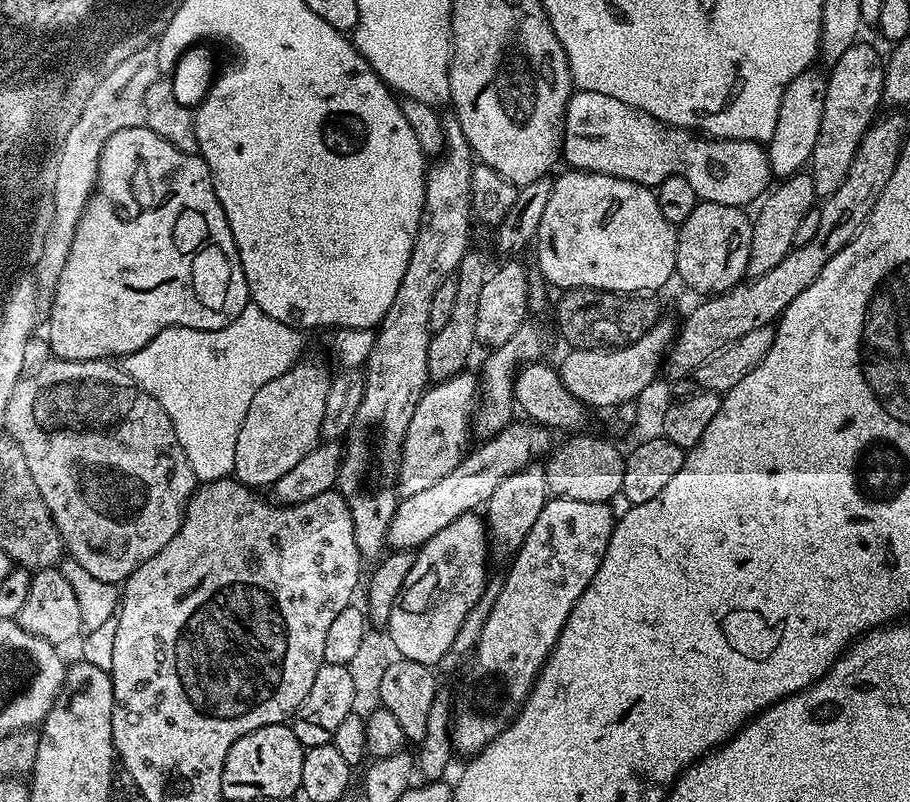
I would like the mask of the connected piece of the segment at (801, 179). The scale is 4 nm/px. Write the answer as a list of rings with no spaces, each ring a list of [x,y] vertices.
[[[796,173],[785,177],[779,184],[781,185],[778,188],[773,187],[767,193],[759,205],[761,208],[758,214],[755,213],[753,217],[750,262],[747,263],[749,277],[765,276],[774,266],[782,262],[782,258],[794,246],[794,235],[799,223],[805,218],[809,209],[815,207],[818,198],[811,173]]]

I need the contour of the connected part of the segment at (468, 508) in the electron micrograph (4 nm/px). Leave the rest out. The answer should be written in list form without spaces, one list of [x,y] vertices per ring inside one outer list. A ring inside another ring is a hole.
[[[523,423],[507,424],[497,436],[487,437],[481,443],[484,444],[481,448],[473,447],[461,460],[460,465],[450,474],[446,474],[446,478],[434,482],[434,486],[422,490],[419,494],[403,497],[397,503],[394,518],[390,518],[387,547],[392,550],[420,549],[423,544],[430,542],[430,538],[434,538],[434,534],[438,534],[438,530],[446,530],[446,526],[450,526],[450,522],[454,522],[459,516],[483,509],[490,494],[498,490],[502,478],[510,478],[510,474],[527,468],[540,458],[536,456],[543,457],[553,447],[553,433],[540,424]]]

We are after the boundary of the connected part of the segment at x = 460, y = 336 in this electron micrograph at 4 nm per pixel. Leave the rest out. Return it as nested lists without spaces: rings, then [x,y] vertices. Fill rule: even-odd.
[[[470,250],[458,262],[455,270],[456,281],[458,282],[458,294],[454,302],[454,310],[446,321],[446,326],[432,334],[428,343],[428,378],[429,381],[439,382],[449,380],[460,372],[465,371],[468,355],[472,347],[477,347],[475,324],[478,322],[478,301],[482,294],[482,286],[486,286],[490,268],[484,265],[482,257],[476,250]]]

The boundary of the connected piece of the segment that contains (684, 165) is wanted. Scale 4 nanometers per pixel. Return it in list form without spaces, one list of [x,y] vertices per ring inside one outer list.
[[[586,90],[585,92],[573,91],[572,97],[568,99],[566,106],[566,114],[564,115],[564,147],[562,149],[562,160],[569,169],[578,172],[597,172],[598,174],[610,174],[614,178],[622,178],[629,180],[635,184],[645,184],[647,188],[655,189],[656,185],[661,184],[666,178],[671,176],[681,176],[686,178],[686,182],[690,182],[690,186],[694,189],[697,201],[709,200],[710,202],[718,202],[722,206],[734,206],[735,208],[744,208],[748,206],[751,200],[759,201],[761,197],[769,191],[770,183],[773,179],[772,166],[768,162],[768,153],[763,143],[754,140],[718,140],[709,138],[703,134],[697,134],[695,131],[686,128],[676,128],[672,124],[664,124],[658,118],[654,118],[650,114],[646,114],[642,110],[638,110],[634,106],[626,106],[626,102],[618,102],[618,98],[610,98],[610,94],[598,94],[594,90]]]

